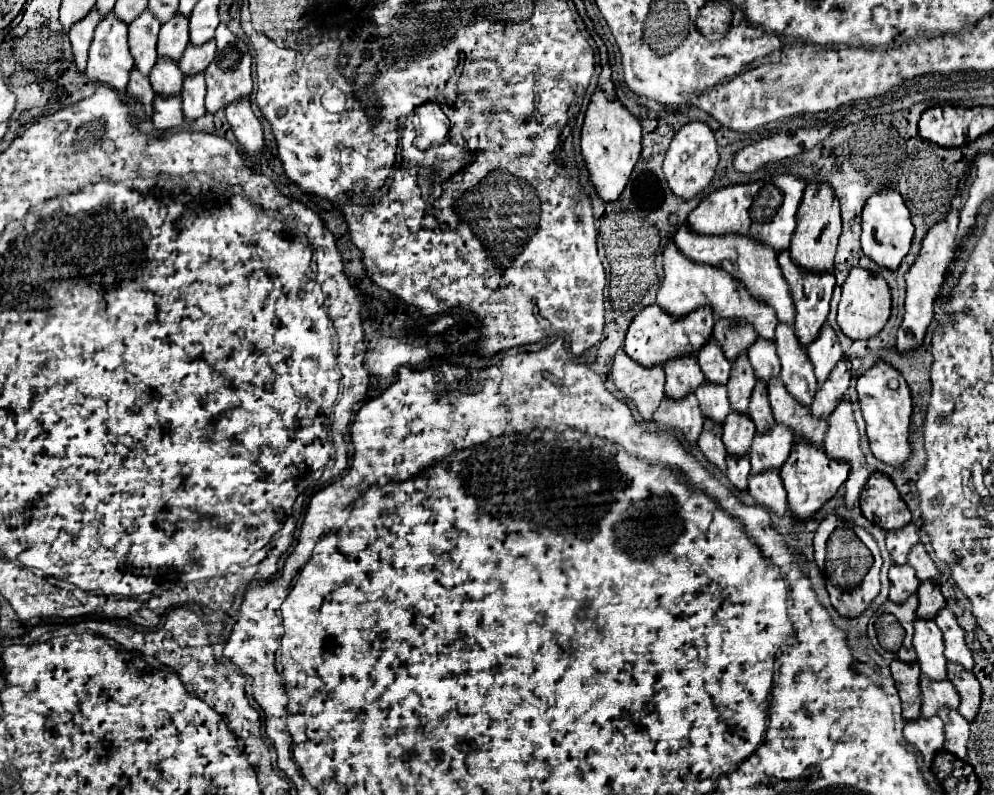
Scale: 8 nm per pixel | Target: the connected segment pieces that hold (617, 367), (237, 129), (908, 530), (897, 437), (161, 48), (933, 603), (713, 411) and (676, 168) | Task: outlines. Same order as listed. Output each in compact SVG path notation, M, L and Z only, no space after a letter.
M623 348L617 350L613 360L613 380L615 386L633 402L633 406L641 412L645 422L651 422L655 408L659 406L665 384L663 366L641 366L631 360Z
M249 96L227 104L225 114L237 142L245 148L245 152L249 156L259 156L263 152L263 130L259 118L251 110Z
M909 522L899 530L887 532L887 550L895 564L905 564L907 554L917 542L919 542L919 536L917 536L917 526L913 522Z
M879 360L869 370L865 370L857 380L859 402L863 418L867 422L867 436L871 452L885 464L899 466L907 456L911 456L909 446L909 422L911 422L911 394L905 378L887 362Z
M175 12L175 16L161 26L157 54L179 62L187 42L189 42L189 18Z
M933 580L921 582L921 586L919 586L919 590L917 590L917 596L919 596L917 616L935 618L935 612L939 612L939 608L945 606L945 598L943 598L943 594L941 594L939 582L933 582Z
M703 382L697 390L695 396L699 400L701 412L705 418L711 418L715 422L723 422L725 416L729 414L729 400L727 400L727 388L711 382Z
M693 120L693 122L687 122L685 126L681 126L677 130L675 138L671 140L671 146L669 146L667 156L665 156L663 172L667 176L669 188L679 198L689 200L689 198L697 196L699 192L703 192L709 186L709 182L715 174L717 162L719 162L719 152L717 152L717 140L715 140L713 130L705 122Z

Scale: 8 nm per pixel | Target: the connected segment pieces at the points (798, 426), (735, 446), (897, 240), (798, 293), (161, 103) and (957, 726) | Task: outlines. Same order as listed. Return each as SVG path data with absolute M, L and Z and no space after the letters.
M771 378L771 382L767 382L767 386L769 386L769 402L771 402L775 420L793 428L795 436L803 436L803 438L811 440L813 444L821 446L825 432L827 432L827 422L813 418L811 408L797 402L787 392L781 378Z
M731 410L731 414L723 422L723 442L727 452L731 456L745 456L749 452L755 432L757 428L747 414L739 414Z
M881 190L877 194L871 194L863 208L863 234L861 234L863 252L877 264L895 270L909 252L911 238L913 238L913 222L903 196L897 190Z
M789 250L779 252L779 266L783 270L785 280L791 286L791 294L793 294L793 302L795 302L795 334L801 340L801 344L811 344L815 340L815 336L819 334L821 326L827 320L829 314L829 300L833 294L833 286L835 286L835 274L833 272L805 272L805 268L797 266L791 256Z
M155 96L153 100L153 124L159 130L177 128L183 124L181 96Z
M941 708L937 714L945 722L945 750L949 750L951 754L965 760L969 722L963 716L959 716L957 710L951 710L951 708Z

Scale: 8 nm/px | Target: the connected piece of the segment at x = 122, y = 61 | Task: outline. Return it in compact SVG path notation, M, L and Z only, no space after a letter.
M109 12L95 28L87 76L101 84L111 84L119 92L125 92L133 64L135 60L127 44L127 24Z

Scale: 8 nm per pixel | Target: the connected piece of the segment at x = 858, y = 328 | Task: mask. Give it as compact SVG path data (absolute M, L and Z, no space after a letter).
M851 268L847 280L843 282L839 314L837 314L837 322L843 334L853 340L873 338L885 326L885 322L889 320L889 314L891 314L891 292L885 278L881 274L871 274L865 268Z

